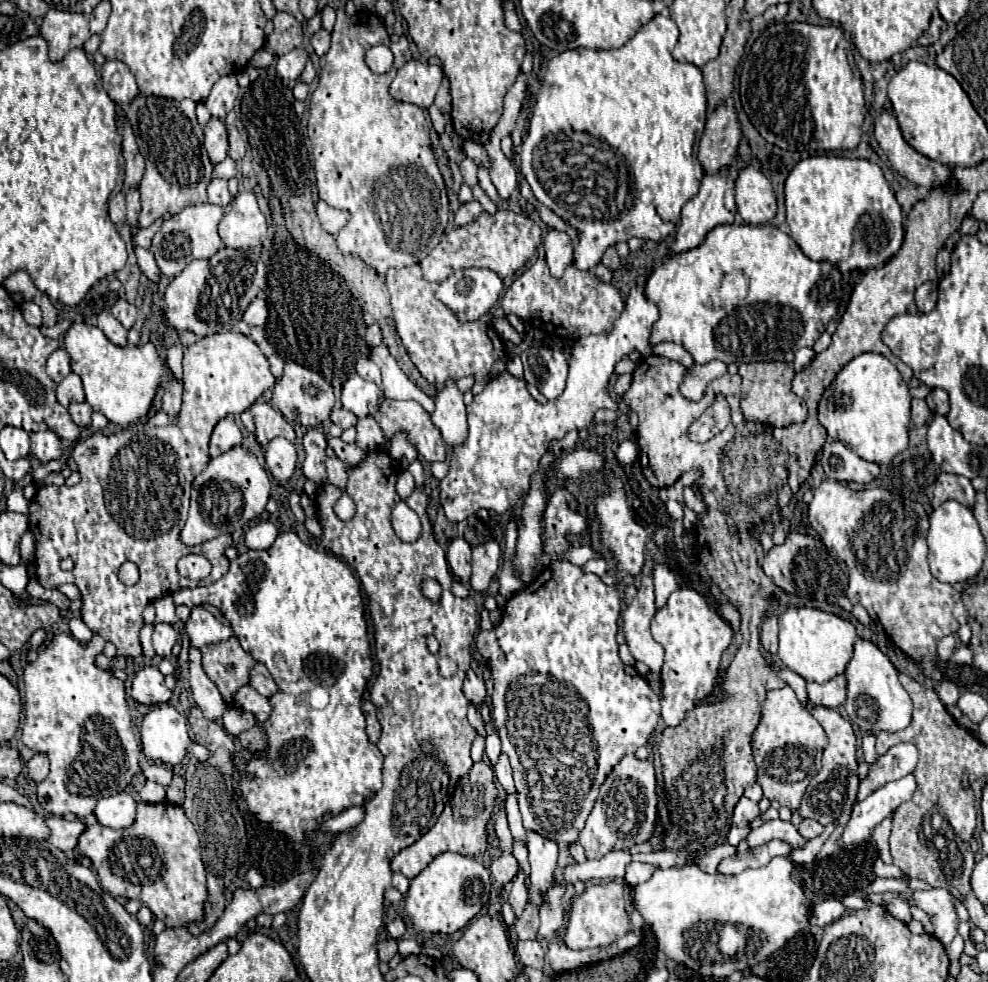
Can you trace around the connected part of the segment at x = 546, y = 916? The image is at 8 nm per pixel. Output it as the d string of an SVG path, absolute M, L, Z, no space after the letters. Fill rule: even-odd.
M557 881L555 889L551 889L551 893L547 893L547 897L543 901L543 909L539 913L539 917L541 917L539 939L543 939L543 941L553 939L563 927L563 907L561 907L563 891L565 891L565 885Z

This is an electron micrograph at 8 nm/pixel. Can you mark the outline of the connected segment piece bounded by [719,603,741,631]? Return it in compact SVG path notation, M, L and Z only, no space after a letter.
M721 603L719 605L719 613L721 613L721 617L735 629L735 631L739 631L739 623L741 623L741 617L739 617L739 613L737 613L737 609L733 609L729 603Z

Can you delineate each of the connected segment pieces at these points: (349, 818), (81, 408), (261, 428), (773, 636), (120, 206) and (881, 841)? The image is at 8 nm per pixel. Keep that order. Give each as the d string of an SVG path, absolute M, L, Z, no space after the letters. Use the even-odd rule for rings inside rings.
M351 807L347 811L343 811L341 815L333 817L333 819L327 819L323 825L321 825L321 831L327 833L337 833L337 831L351 831L353 827L357 827L361 821L363 821L363 807Z
M71 403L69 405L69 413L71 413L71 417L75 417L75 421L79 425L83 425L83 427L91 425L91 413L93 413L93 409L91 409L89 403Z
M263 399L251 405L251 413L255 417L255 439L261 447L267 447L267 443L275 437L285 437L291 443L295 441L293 427L285 421L285 417L275 407L265 403Z
M775 615L765 617L765 619L763 619L763 625L761 625L761 645L763 645L765 651L771 653L771 655L777 653L777 633L779 633L777 617L775 617Z
M123 193L115 195L111 201L109 201L109 217L115 225L121 225L125 223L125 197Z
M889 815L875 831L873 831L873 841L877 843L877 847L881 849L881 857L885 863L891 863L891 855L889 855L889 833L891 833L891 821L893 815Z

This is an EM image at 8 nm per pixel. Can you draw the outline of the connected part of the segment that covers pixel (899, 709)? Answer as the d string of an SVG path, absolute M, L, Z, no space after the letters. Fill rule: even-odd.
M857 639L855 641L855 653L853 659L849 661L845 669L847 677L847 701L845 701L845 711L849 719L859 725L863 731L869 733L879 733L879 731L901 731L911 723L911 699L903 685L899 685L897 679L897 669L889 661L881 649L867 641L867 639Z

